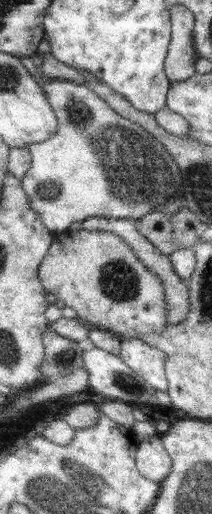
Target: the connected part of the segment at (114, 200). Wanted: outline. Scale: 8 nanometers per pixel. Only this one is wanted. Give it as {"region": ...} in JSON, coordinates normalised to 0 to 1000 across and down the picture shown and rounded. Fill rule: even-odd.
{"region":[[[184,152],[231,204],[269,230],[269,251],[222,274],[137,282],[146,327],[94,348],[104,372],[203,440],[241,453],[325,447],[344,434],[429,422],[656,428],[703,414],[759,414],[788,424],[873,405],[868,352],[844,323],[807,300],[660,243],[571,228],[486,191],[401,163],[297,152]]]}

